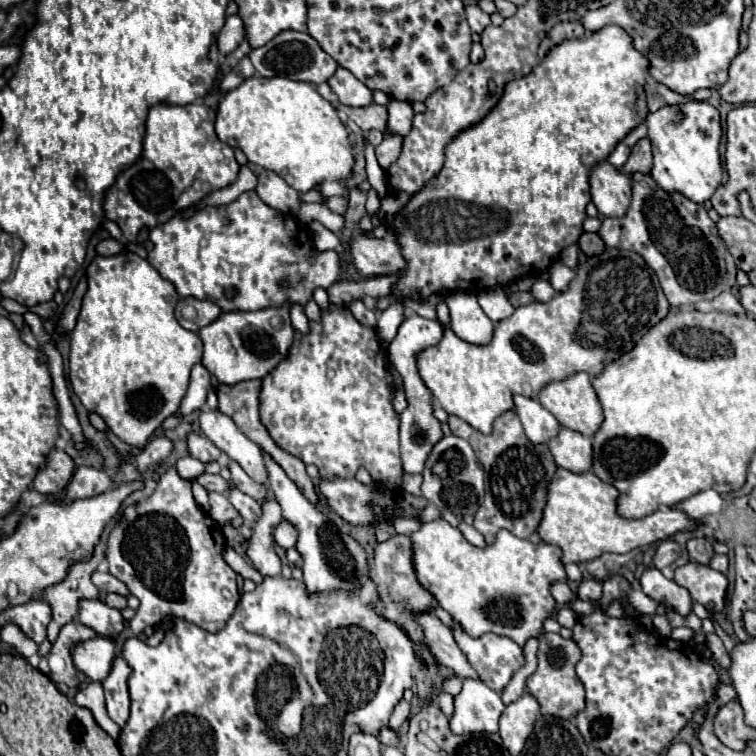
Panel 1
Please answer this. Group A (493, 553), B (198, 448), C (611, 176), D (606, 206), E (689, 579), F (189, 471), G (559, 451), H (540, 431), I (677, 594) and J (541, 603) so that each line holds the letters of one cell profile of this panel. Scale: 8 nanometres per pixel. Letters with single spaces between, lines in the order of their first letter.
A J
B
C D
E
F
G
H
I

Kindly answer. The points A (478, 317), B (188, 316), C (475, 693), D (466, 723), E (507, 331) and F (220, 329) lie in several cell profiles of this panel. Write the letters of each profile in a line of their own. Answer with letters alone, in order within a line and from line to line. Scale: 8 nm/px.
A
B
C D
E
F

